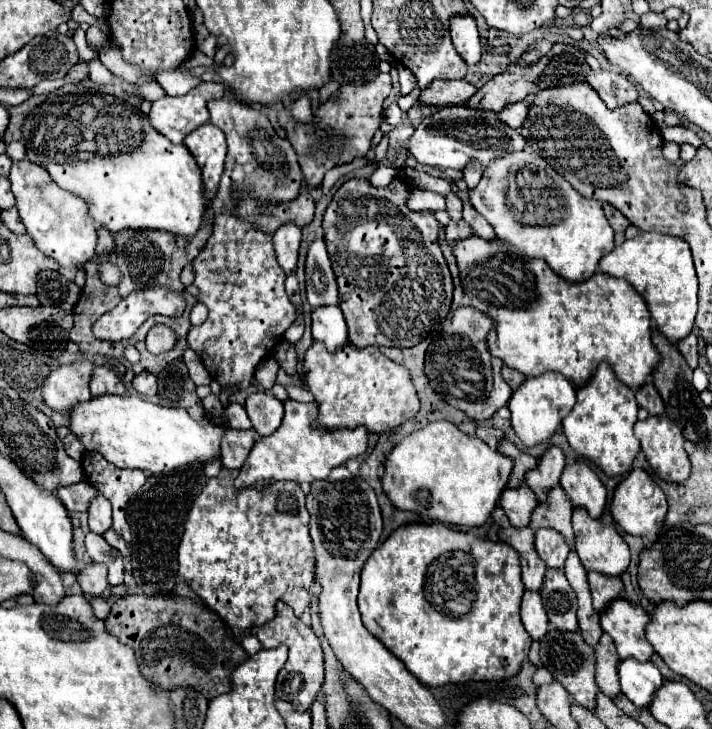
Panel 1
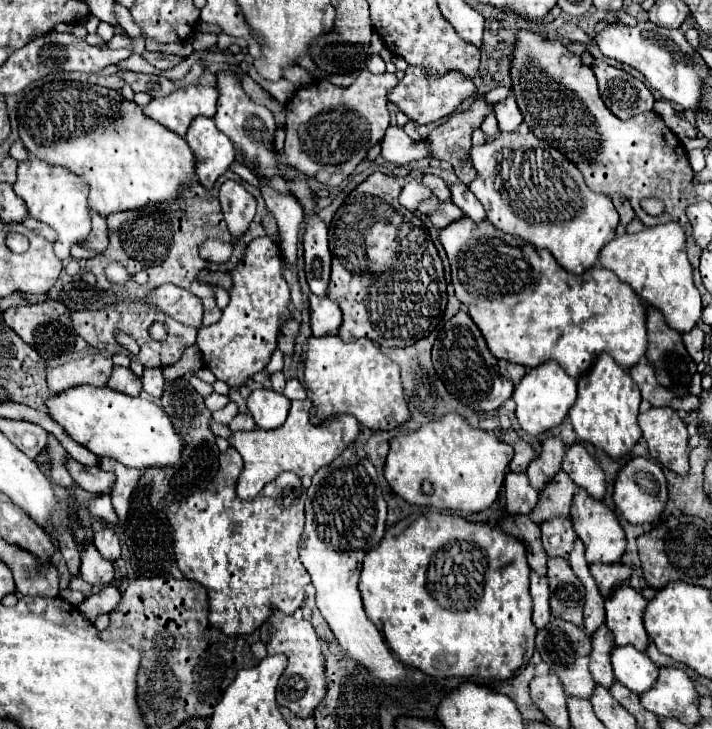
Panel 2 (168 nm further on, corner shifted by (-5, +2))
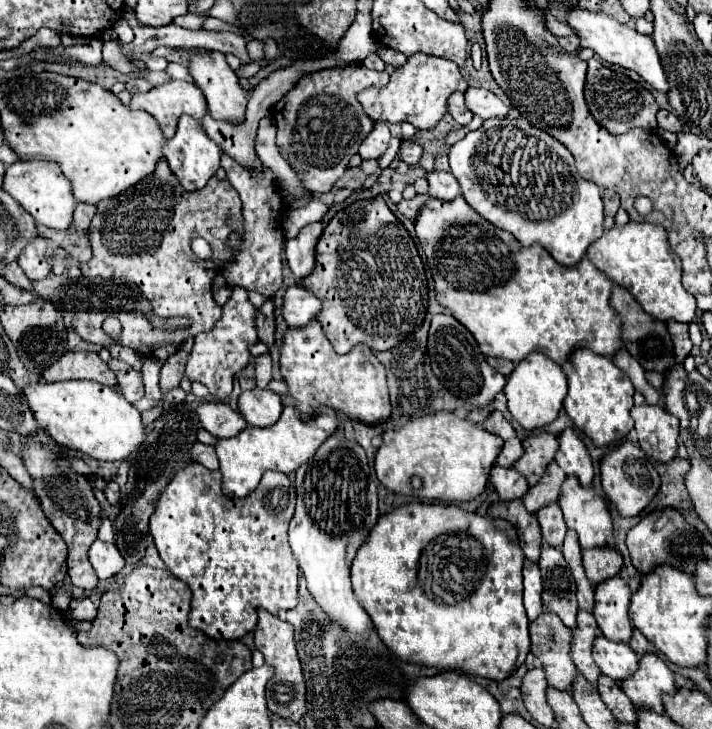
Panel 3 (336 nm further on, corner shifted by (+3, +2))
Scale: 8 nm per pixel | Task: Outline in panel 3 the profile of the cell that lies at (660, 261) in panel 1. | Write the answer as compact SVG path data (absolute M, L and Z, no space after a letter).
M628 222L624 226L612 226L596 242L590 244L586 256L604 272L612 282L632 292L636 302L654 318L666 322L692 322L696 318L694 296L682 288L680 258L668 244L668 234L662 226L650 222Z

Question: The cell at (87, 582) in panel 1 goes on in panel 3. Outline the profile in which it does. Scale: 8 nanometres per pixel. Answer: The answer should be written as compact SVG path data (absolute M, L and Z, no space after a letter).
M42 430L42 434L34 434L34 438L22 440L22 460L28 470L28 474L34 478L34 490L36 498L54 526L54 530L64 538L68 546L68 576L74 586L84 590L94 590L98 586L98 576L94 574L92 564L88 562L88 550L92 542L96 540L98 528L100 528L100 504L94 496L92 484L86 476L78 474L62 448Z

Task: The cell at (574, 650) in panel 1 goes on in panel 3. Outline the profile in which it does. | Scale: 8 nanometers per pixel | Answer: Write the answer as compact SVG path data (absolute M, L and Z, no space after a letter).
M546 610L530 624L530 640L530 652L542 662L548 684L558 690L570 690L570 682L578 672L570 658L572 630L554 612Z

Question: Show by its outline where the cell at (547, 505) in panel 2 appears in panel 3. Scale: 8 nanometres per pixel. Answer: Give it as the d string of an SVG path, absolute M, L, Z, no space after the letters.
M552 460L552 462L548 464L544 476L538 480L538 484L530 486L528 492L524 494L522 502L524 502L526 510L528 510L528 512L538 512L542 506L556 502L564 478L566 478L564 470Z

